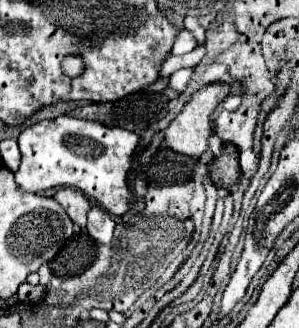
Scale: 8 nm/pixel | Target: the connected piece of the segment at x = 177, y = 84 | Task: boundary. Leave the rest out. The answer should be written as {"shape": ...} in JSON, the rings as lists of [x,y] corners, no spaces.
{"shape":[[[187,68],[187,70],[179,70],[179,72],[175,72],[175,74],[171,76],[169,86],[175,88],[175,90],[179,90],[179,92],[183,92],[183,90],[187,88],[191,76],[193,76],[193,70],[189,70],[189,68]]]}

